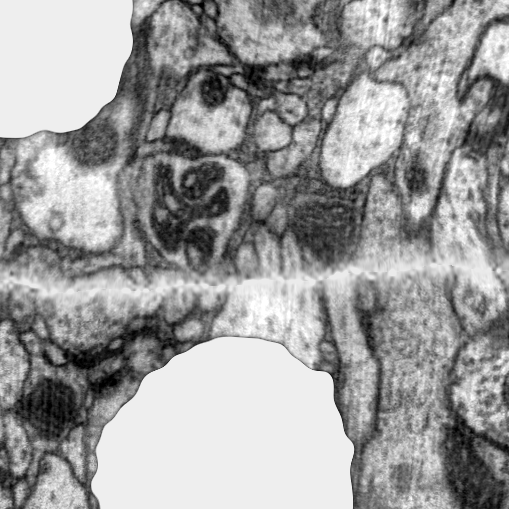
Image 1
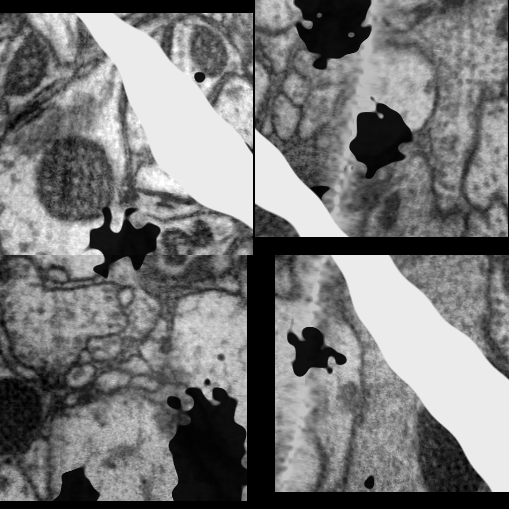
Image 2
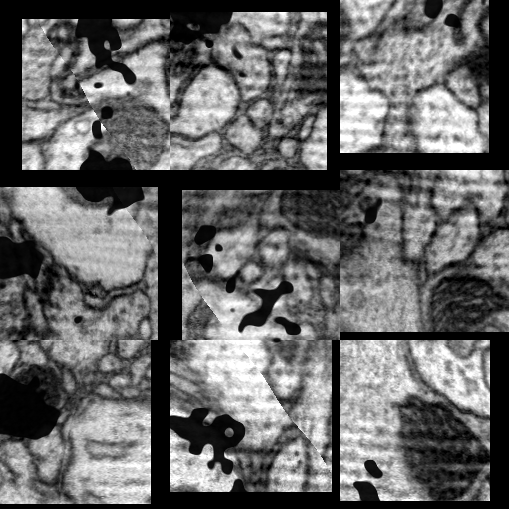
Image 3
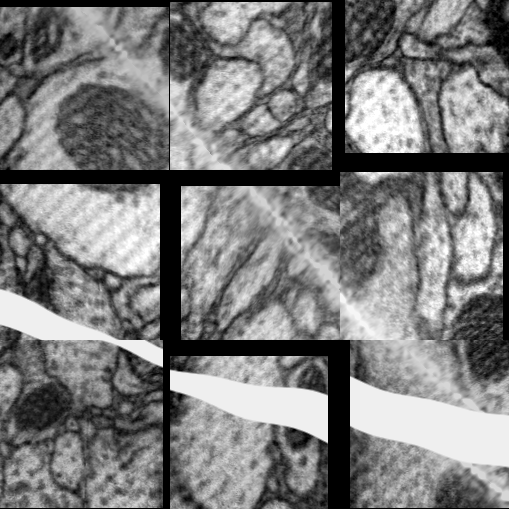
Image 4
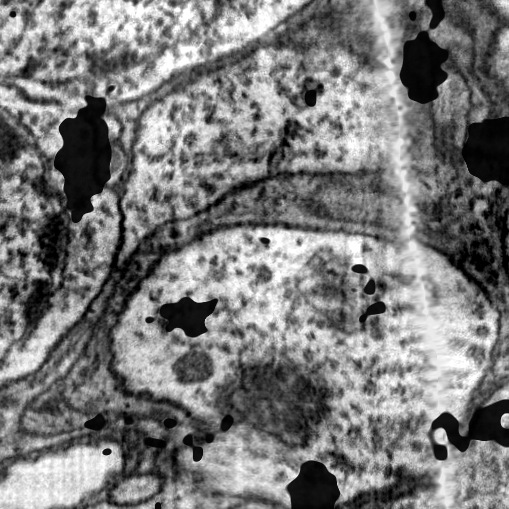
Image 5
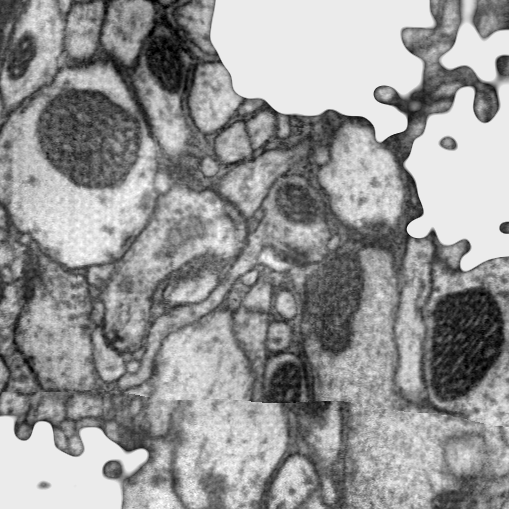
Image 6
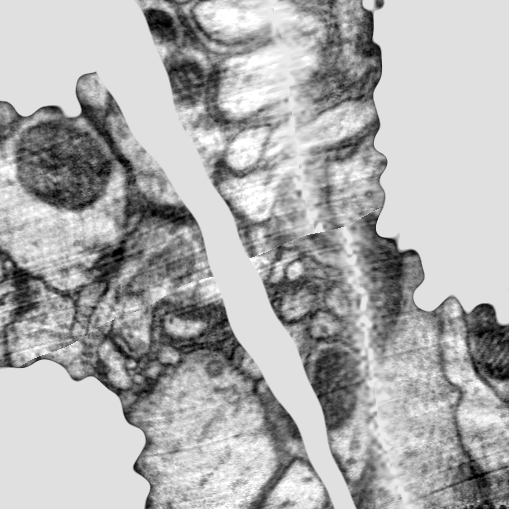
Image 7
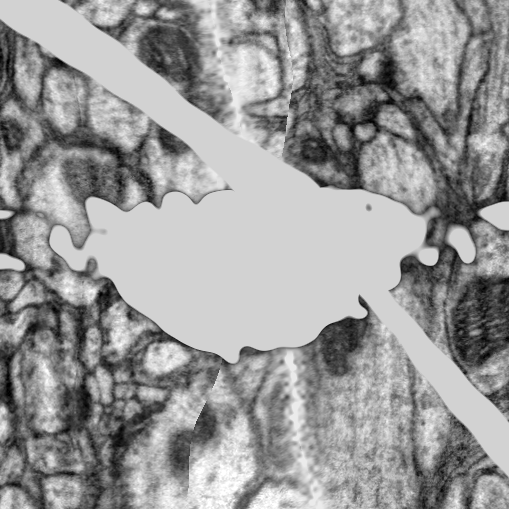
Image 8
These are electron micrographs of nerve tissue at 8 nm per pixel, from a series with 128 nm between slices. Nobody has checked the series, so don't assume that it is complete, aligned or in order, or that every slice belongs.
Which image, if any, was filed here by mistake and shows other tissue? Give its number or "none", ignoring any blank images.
5

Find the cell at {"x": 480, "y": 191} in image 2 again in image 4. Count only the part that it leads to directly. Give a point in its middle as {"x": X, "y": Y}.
{"x": 471, "y": 113}

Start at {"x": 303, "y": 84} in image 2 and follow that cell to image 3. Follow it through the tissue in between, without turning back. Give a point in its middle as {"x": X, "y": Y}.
{"x": 260, "y": 113}

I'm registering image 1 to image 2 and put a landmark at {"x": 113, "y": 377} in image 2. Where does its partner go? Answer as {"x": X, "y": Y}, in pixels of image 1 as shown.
{"x": 147, "y": 364}

